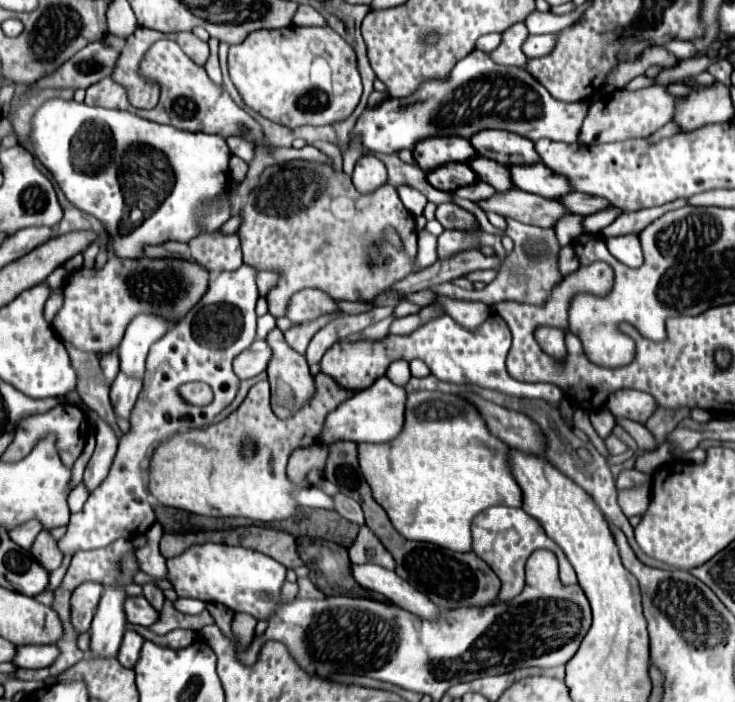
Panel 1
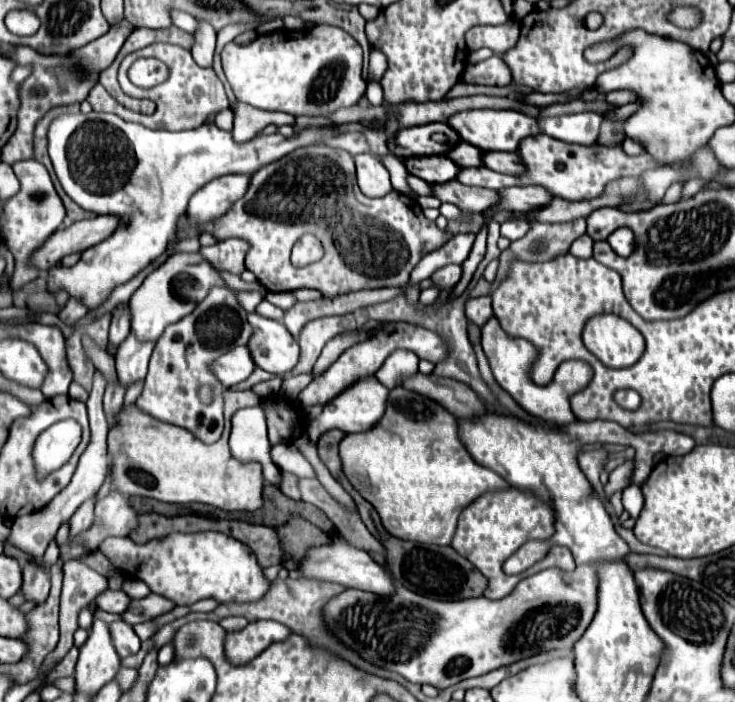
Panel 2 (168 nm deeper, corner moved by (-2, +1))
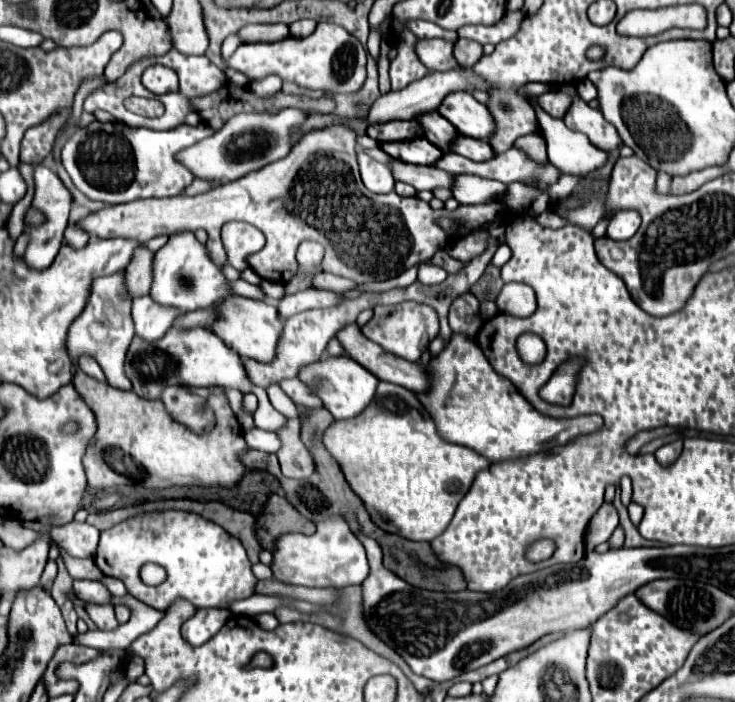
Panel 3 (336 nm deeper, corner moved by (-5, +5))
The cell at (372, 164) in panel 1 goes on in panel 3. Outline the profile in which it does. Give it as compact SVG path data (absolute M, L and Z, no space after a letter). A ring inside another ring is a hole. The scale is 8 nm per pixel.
M361 149L357 153L357 161L359 161L359 171L361 171L361 179L365 183L365 187L373 193L389 193L393 191L395 179L391 175L391 169L379 161L373 161L369 155L365 155Z

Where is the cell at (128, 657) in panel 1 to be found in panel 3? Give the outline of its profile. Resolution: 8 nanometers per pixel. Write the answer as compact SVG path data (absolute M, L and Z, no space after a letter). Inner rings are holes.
M85 603L85 611L89 613L91 621L101 631L111 631L111 629L115 629L119 625L117 619L115 619L115 613L113 613L113 605L91 605L91 603Z

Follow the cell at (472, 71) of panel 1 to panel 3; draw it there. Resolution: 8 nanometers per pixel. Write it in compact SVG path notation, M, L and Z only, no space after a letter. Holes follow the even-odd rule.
M563 84L560 90L573 96L571 107L565 115L565 125L573 131L585 133L593 145L597 145L603 151L613 151L623 145L617 129L605 121L603 113L599 109L589 107L579 95L572 84Z

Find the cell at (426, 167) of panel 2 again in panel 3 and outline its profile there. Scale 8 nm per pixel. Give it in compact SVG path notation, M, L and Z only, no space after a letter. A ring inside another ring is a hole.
M419 137L415 141L399 141L399 145L379 145L379 147L393 159L411 165L433 165L443 155L425 137Z

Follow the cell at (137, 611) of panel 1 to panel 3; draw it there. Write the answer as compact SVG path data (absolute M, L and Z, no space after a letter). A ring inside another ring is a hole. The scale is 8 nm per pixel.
M73 581L73 593L87 603L109 603L109 591L99 581Z

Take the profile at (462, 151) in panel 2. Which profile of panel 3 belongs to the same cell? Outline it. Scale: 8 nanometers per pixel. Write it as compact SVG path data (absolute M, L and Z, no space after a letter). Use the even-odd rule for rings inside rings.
M427 111L423 115L415 115L415 119L419 125L423 125L427 141L431 141L441 151L449 151L451 141L457 137L457 129L445 117L441 117L437 111Z

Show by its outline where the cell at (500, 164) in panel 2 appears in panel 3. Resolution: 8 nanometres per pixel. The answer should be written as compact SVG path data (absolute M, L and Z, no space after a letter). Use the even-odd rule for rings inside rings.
M459 135L459 141L455 141L455 149L451 149L451 151L467 157L471 161L487 161L495 155L487 141L479 141L473 137L463 137L463 135Z

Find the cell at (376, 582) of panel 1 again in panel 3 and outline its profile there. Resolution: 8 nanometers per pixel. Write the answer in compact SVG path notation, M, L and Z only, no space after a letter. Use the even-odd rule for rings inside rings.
M331 517L317 525L313 535L301 533L285 533L273 545L273 563L271 563L273 577L283 583L303 585L303 587L349 587L361 585L367 577L367 557L361 541L351 533L349 525L339 519Z

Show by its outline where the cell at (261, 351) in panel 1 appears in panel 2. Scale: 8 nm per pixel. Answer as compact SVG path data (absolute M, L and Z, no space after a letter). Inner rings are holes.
M234 347L226 355L222 355L214 365L212 365L216 377L226 385L232 387L240 381L244 381L252 371L256 369L256 363L252 361L252 355L248 347Z

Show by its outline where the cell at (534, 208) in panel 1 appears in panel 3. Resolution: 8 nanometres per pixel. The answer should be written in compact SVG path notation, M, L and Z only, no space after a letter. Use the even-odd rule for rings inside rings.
M391 161L389 163L391 171L395 173L395 181L403 181L413 185L417 191L431 191L435 187L451 187L453 175L447 171L441 171L437 167L419 167L419 165L407 165L403 161Z

